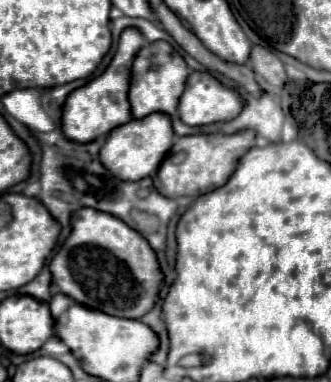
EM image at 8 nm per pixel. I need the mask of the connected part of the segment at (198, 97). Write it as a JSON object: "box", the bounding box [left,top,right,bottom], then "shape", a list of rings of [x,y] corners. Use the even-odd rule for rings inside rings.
{"box":[177,72,241,126],"shape":[[[191,72],[177,112],[187,126],[207,126],[233,120],[241,112],[241,106],[241,96],[221,86],[211,74]]]}

